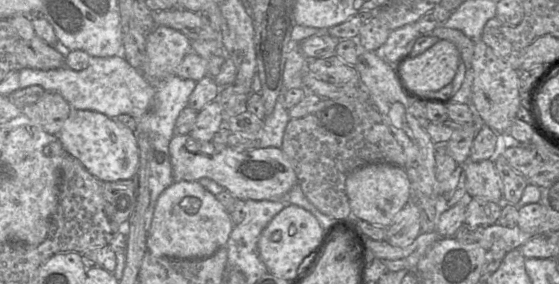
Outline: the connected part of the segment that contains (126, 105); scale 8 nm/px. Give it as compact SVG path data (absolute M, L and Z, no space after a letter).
M122 55L91 57L88 67L81 71L61 67L51 70L23 68L17 72L20 88L40 86L46 92L59 93L74 110L97 111L111 118L128 114L135 119L137 125L135 135L145 132L150 140L149 205L145 213L145 223L150 223L151 227L158 197L174 182L169 143L174 136L175 121L179 113L188 105L196 81L174 75L161 83L149 83L143 74L132 67Z

